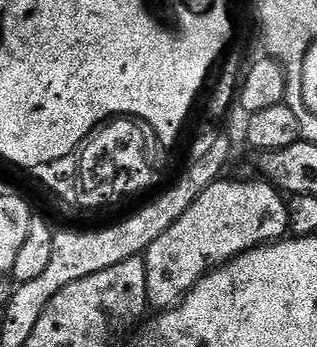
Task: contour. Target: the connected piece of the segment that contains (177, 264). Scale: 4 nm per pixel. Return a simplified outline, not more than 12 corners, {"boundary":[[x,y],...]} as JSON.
{"boundary":[[271,182],[210,184],[143,255],[153,311],[289,233]]}

